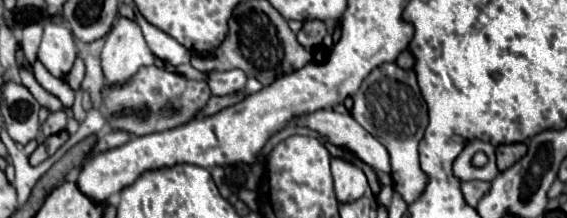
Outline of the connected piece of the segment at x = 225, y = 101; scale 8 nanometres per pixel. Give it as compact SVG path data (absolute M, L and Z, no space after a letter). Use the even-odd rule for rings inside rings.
M237 93L237 97L211 97L209 101L207 101L207 105L201 109L201 115L215 115L215 113L219 113L221 109L225 109L225 107L229 107L229 105L235 105L237 101L241 101L241 97L245 97L247 93Z

